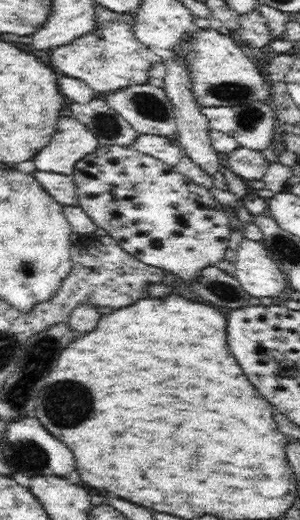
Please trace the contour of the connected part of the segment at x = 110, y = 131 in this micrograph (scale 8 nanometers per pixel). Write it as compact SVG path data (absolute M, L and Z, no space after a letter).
M97 95L91 102L87 104L79 104L73 102L69 104L71 112L65 112L65 114L71 114L71 116L79 119L87 128L98 138L98 143L103 146L111 146L119 144L121 146L131 146L136 137L139 135L136 130L116 111L113 110L107 101L100 95Z

